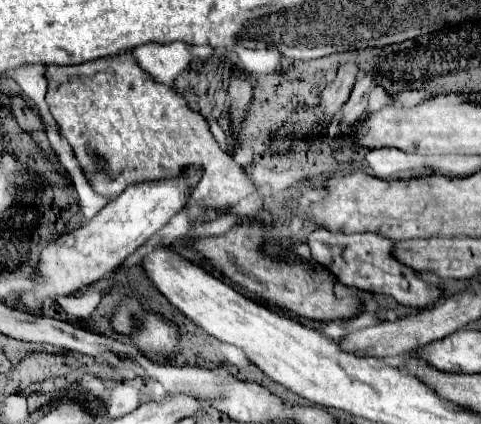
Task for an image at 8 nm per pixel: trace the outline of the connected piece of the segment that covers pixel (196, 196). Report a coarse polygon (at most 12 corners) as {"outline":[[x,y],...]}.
{"outline":[[128,53],[46,69],[46,103],[106,201],[202,177],[206,223],[254,185]]}

